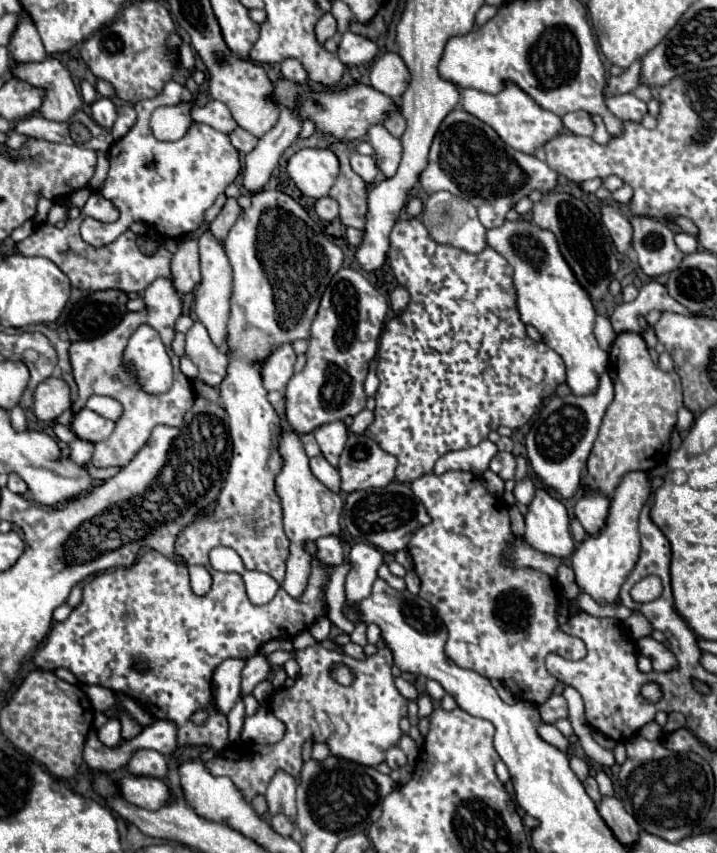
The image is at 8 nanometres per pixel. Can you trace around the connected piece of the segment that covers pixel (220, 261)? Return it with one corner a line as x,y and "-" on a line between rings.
205,232
199,238
199,252
201,252
201,284
195,290
195,314
209,330
211,340
215,346
223,346
227,340
227,320
229,320
229,296
231,296
231,266
225,256
223,246

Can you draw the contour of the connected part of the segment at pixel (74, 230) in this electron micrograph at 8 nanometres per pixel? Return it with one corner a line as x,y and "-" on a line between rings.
93,192
87,204
81,208
81,216
77,220
67,220
65,228
55,228
51,224
41,224
35,228
35,232
17,244
19,252
23,256
45,256
53,260
71,280
73,288
79,290
123,290
127,294
131,292
143,292
155,278
167,278
169,276
169,262
171,252
165,246
159,246
155,254
145,256
135,244
135,234
125,232
119,236
117,242
111,242
101,248
91,248
83,238
79,236
79,226
87,216
95,216
95,208
99,208
99,198
103,198
99,192

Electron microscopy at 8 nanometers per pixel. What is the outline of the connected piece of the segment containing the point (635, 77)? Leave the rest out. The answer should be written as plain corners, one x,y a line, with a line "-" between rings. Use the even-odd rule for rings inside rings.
635,60
627,70
623,70
623,74
611,76
607,80
605,92
609,92
609,94
633,92
639,86
639,80
641,80
641,60

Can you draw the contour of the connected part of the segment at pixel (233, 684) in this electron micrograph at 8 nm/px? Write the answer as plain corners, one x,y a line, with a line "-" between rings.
225,660
217,666
213,674
215,702
217,702
217,694
225,698
225,692
239,692
239,676
243,666
245,666
245,660

